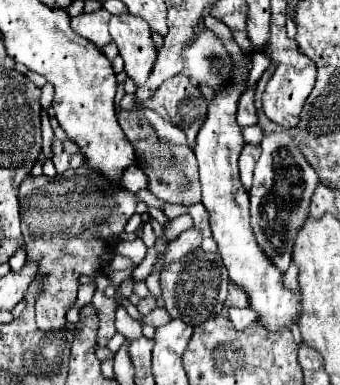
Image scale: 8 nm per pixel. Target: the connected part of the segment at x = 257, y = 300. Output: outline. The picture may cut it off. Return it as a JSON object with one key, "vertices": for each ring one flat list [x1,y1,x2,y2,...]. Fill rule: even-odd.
{"vertices":[[251,53,243,55,243,65,233,65,233,85,229,85,229,89,221,89,221,93,215,93,215,97,209,101,207,119,197,133,193,149,199,161,203,205,209,211,211,231,217,241,219,255,223,257,223,263,229,271,229,279,247,291,251,309,259,313,259,323,263,323,269,331,279,331,281,327,291,327,293,319,299,317,301,303,289,289,283,287,281,271,259,249,249,223,249,195,239,181,237,159,241,149,245,147,245,139,241,135,241,127,237,125,235,113,251,69]]}

